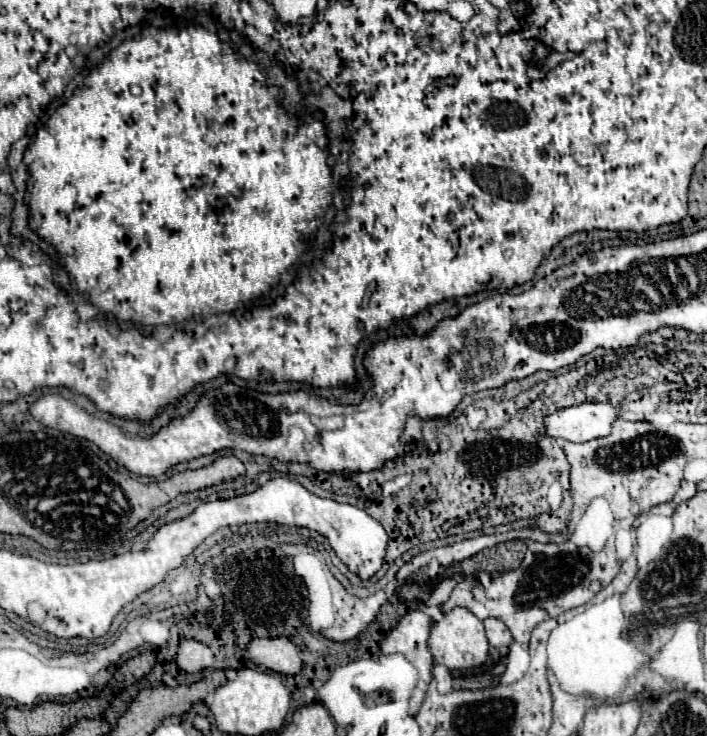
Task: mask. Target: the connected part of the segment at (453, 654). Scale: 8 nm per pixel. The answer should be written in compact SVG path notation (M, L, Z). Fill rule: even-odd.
M453 608L451 612L447 612L445 618L433 626L427 646L435 662L447 666L451 672L467 672L479 668L489 658L489 642L483 630L483 622L477 616L473 616L467 608Z

